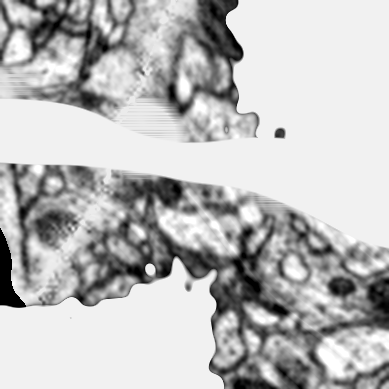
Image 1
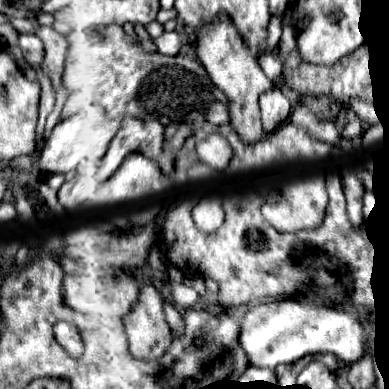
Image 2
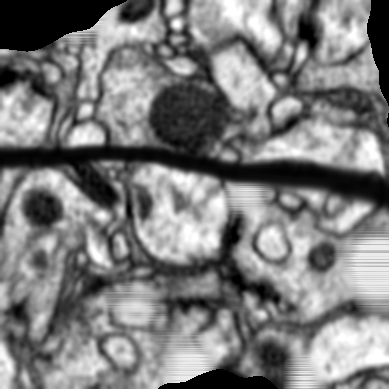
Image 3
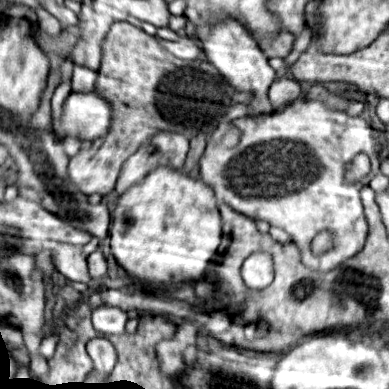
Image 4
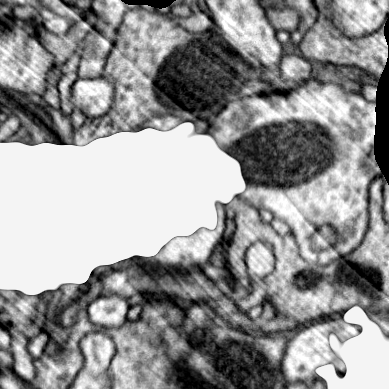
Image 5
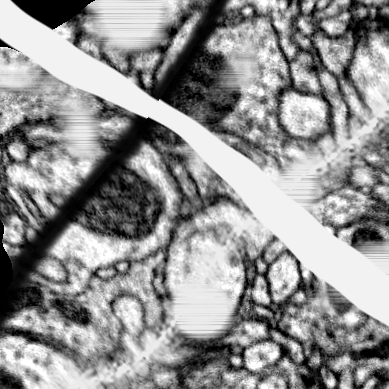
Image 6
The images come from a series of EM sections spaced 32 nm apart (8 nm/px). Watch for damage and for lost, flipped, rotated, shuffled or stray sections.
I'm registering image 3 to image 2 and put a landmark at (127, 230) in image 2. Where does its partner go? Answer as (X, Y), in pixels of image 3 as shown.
(192, 266)

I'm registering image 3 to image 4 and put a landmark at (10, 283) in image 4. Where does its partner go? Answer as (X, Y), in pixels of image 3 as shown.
(35, 264)

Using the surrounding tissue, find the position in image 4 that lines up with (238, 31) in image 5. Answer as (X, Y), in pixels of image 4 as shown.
(230, 60)

